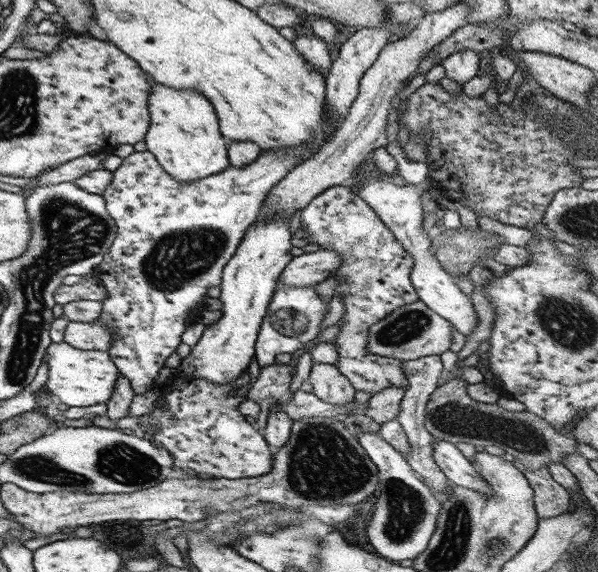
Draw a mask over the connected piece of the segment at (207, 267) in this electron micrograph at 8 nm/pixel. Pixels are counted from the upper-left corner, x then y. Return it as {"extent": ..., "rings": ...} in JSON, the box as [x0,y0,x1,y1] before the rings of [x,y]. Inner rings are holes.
{"extent":[91,148,307,394],"rings":[[[287,148],[286,150],[275,150],[275,152],[260,152],[260,157],[253,162],[253,164],[245,164],[243,168],[235,168],[235,166],[227,166],[223,172],[213,174],[213,176],[205,176],[201,180],[193,180],[193,182],[177,182],[173,180],[170,174],[165,172],[165,169],[158,163],[154,154],[149,151],[133,152],[127,158],[122,160],[121,165],[113,172],[111,182],[105,187],[105,191],[101,194],[105,200],[105,208],[108,210],[111,218],[117,226],[117,234],[115,240],[110,246],[107,254],[103,258],[103,262],[94,268],[91,273],[97,278],[100,278],[102,284],[106,289],[106,298],[102,303],[102,314],[99,320],[102,320],[109,329],[111,329],[112,336],[114,336],[113,345],[107,350],[108,354],[114,360],[115,366],[119,369],[120,374],[123,374],[133,388],[134,394],[145,394],[154,387],[159,370],[163,368],[165,361],[174,353],[178,346],[182,343],[180,338],[185,330],[199,319],[200,313],[203,311],[203,301],[207,298],[207,290],[210,287],[220,287],[223,267],[231,260],[233,254],[237,250],[247,228],[252,226],[254,220],[257,218],[257,213],[261,210],[261,205],[265,202],[269,190],[281,181],[295,165],[303,162],[303,155],[305,155],[307,148]]]}

